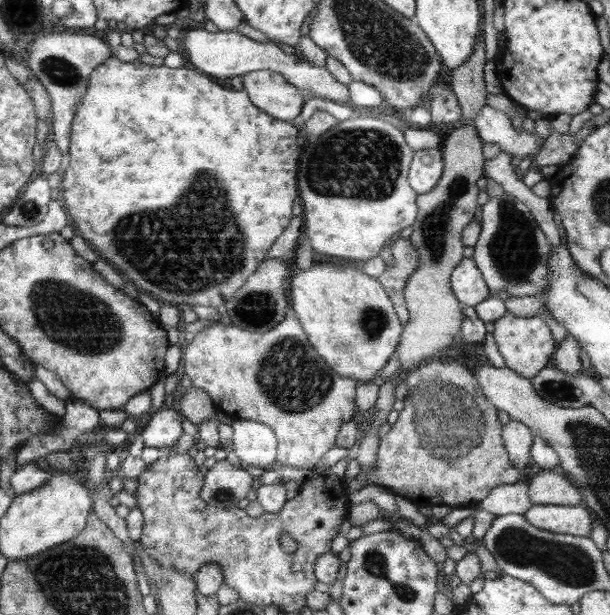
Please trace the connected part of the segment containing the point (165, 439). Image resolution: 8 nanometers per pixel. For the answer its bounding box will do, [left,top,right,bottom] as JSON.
[139,407,184,448]

